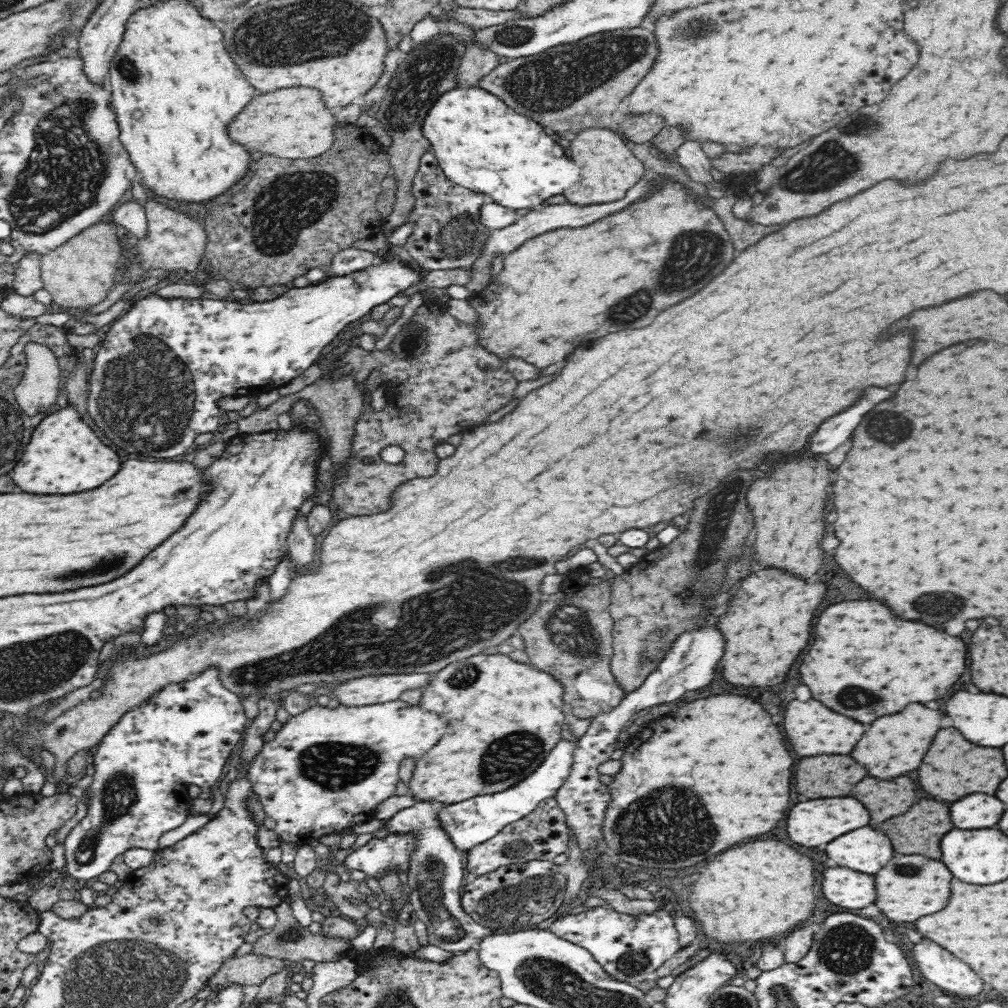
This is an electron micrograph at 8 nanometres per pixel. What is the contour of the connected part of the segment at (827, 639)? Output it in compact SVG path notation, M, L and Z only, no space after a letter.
M854 600L828 606L816 624L816 640L812 642L800 674L810 686L816 700L832 710L850 714L858 722L874 722L880 716L896 714L910 702L930 702L948 694L948 688L960 680L966 668L966 644L958 636L936 630L922 622L910 622L894 616L888 606L876 600Z

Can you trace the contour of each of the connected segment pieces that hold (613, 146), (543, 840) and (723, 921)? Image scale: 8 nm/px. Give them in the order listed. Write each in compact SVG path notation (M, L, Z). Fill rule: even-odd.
M592 127L578 131L568 148L568 156L572 156L582 170L582 178L576 183L575 188L584 188L574 190L576 194L566 194L566 198L574 204L598 204L620 200L624 198L628 188L632 188L647 173L642 160L638 160L624 143L624 137L610 128Z
M555 797L542 801L528 816L502 827L492 838L473 846L467 852L466 870L477 877L489 874L502 866L530 862L534 859L552 861L555 856L568 852L570 835L565 821L565 812Z
M752 840L736 848L728 848L722 854L716 854L704 866L698 882L694 882L690 908L700 920L702 931L708 938L718 940L724 946L730 942L757 942L760 944L767 940L781 941L790 934L794 926L804 922L816 902L814 894L816 878L814 878L814 862L810 856L802 854L800 850L788 846L782 840Z

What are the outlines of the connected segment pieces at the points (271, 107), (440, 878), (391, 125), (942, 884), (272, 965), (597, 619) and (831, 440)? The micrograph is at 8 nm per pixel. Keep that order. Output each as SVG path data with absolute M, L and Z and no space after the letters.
M286 88L266 96L258 96L236 116L228 126L228 133L246 148L254 148L266 155L283 159L316 158L334 146L336 116L326 108L320 90L314 88Z
M421 800L403 808L386 820L372 819L350 827L347 832L356 838L360 834L401 834L413 838L413 849L409 852L408 872L403 876L405 885L410 889L410 905L414 908L416 918L422 920L430 935L430 943L440 949L456 954L470 950L478 953L481 941L492 937L492 930L484 929L460 907L460 888L464 876L462 866L462 851L456 847L446 829L440 823L440 808L438 801Z
M448 30L438 36L432 36L426 42L417 45L414 43L408 52L403 53L398 66L391 74L386 92L379 102L379 109L372 115L377 124L393 139L393 145L387 152L390 153L392 173L399 179L394 212L390 212L390 216L386 217L386 226L382 228L384 234L392 227L404 225L405 214L413 207L414 199L409 188L416 176L422 155L430 146L430 141L422 132L422 122L442 94L458 88L458 66L460 60L466 56L466 50L466 42Z
M896 854L894 860L876 874L876 906L880 906L890 920L916 922L918 918L944 910L948 906L952 878L952 872L940 860L930 860L918 854Z
M252 952L243 957L230 957L209 978L207 984L212 988L218 984L226 984L226 982L237 985L259 985L266 978L270 978L272 974L282 972L285 963L283 960L258 956Z
M590 569L570 570L566 580L557 593L546 596L538 610L518 628L525 642L525 651L530 662L540 670L550 670L564 687L563 702L570 704L573 714L582 720L588 720L610 712L627 695L626 689L616 681L611 669L613 656L614 621L610 614L611 580L588 577Z
M876 386L866 388L852 406L848 406L844 412L836 414L834 418L828 418L818 428L818 432L814 434L812 440L812 448L810 448L812 451L811 455L828 454L834 448L838 448L840 444L844 444L850 438L850 434L854 432L854 428L862 422L862 418L874 406L878 406L882 402L888 402L894 396L896 394L890 388L876 388Z

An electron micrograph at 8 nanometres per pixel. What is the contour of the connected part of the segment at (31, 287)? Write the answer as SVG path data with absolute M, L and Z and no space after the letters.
M28 251L14 264L15 274L12 291L22 296L30 296L36 290L43 288L39 255L36 251Z

